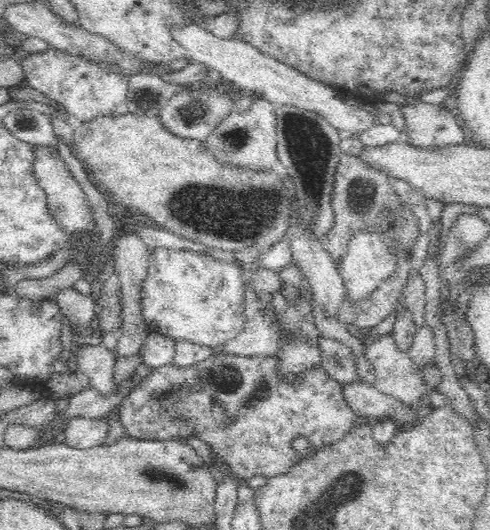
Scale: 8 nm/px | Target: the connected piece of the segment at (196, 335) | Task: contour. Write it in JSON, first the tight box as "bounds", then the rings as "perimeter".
{"bounds":[141,248,244,347],"perimeter":[[[155,248],[149,254],[148,275],[141,285],[141,314],[153,333],[218,347],[243,333],[244,278],[238,263],[222,262],[192,250]]]}

